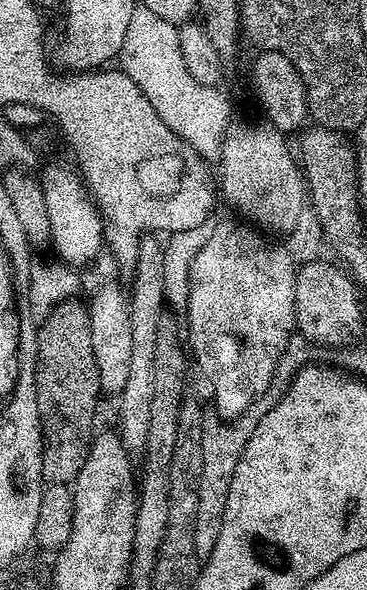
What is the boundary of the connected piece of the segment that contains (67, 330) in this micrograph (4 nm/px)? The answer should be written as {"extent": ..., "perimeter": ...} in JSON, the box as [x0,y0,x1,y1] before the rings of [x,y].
{"extent":[34,297,103,484],"perimeter":[[[75,297],[56,305],[36,327],[38,336],[38,359],[34,363],[36,405],[42,426],[42,478],[47,484],[73,484],[74,478],[88,461],[90,444],[96,434],[94,414],[98,411],[98,395],[103,394],[100,373],[96,369],[96,353],[92,353],[92,325],[90,308],[81,298]]]}

